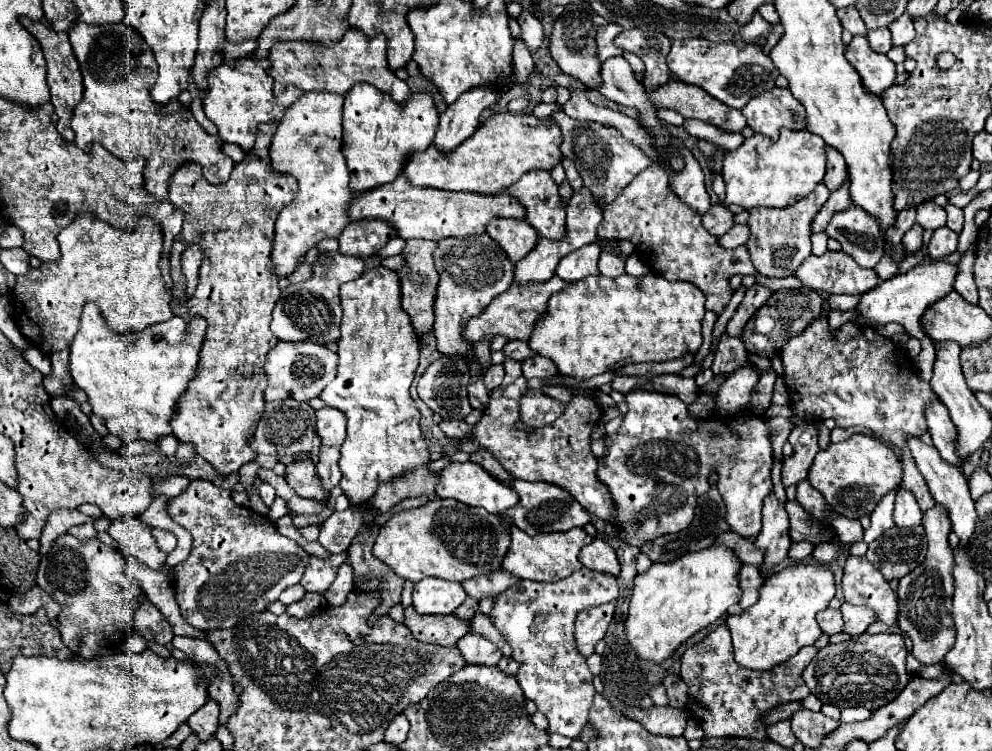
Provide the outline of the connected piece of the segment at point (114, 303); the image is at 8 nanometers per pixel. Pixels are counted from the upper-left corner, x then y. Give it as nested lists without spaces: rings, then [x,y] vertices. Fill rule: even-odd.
[[[80,214],[68,228],[58,234],[58,244],[62,256],[56,262],[44,262],[38,268],[30,268],[24,276],[16,276],[16,286],[12,288],[14,324],[44,354],[50,356],[52,352],[70,348],[74,334],[78,332],[80,312],[86,302],[94,302],[100,308],[112,332],[140,332],[150,324],[164,322],[174,316],[170,310],[172,294],[166,292],[158,266],[162,252],[162,232],[154,220],[142,218],[136,232],[128,234],[90,214]]]

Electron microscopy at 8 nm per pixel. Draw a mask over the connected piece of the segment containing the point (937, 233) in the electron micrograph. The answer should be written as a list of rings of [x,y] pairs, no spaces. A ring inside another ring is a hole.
[[[942,226],[942,228],[934,230],[934,236],[928,244],[928,256],[938,260],[942,256],[952,254],[956,250],[956,246],[958,246],[958,234],[954,234],[954,232],[950,232],[950,228]]]

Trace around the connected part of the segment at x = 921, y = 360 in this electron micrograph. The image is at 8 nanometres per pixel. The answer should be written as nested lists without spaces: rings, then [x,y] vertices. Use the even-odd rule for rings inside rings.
[[[942,260],[940,262],[922,262],[922,264],[914,266],[912,270],[908,270],[906,274],[898,274],[890,280],[884,280],[874,290],[862,294],[862,302],[856,308],[856,312],[860,312],[860,316],[864,316],[868,326],[898,322],[906,328],[906,332],[910,336],[916,336],[922,342],[922,352],[916,356],[916,366],[918,366],[916,374],[920,380],[926,380],[926,382],[932,378],[932,366],[934,366],[936,354],[934,354],[932,340],[920,330],[920,318],[934,302],[946,298],[954,290],[954,280],[956,280],[958,272],[960,272],[960,268],[950,262],[942,262]]]

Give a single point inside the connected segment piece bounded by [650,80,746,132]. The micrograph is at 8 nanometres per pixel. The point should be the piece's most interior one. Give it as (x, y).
(691, 102)

